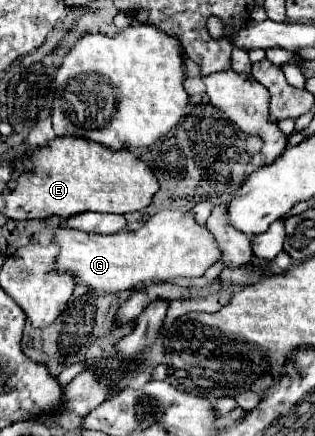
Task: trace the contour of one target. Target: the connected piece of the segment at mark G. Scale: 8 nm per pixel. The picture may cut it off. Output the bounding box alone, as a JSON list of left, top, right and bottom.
[45,212,219,294]

